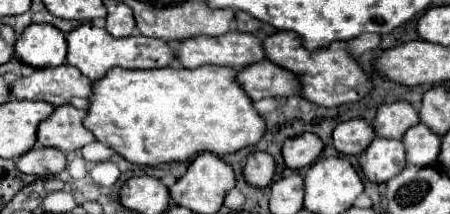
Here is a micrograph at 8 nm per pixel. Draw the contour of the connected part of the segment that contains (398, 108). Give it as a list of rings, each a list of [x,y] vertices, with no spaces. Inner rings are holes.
[[[395,101],[389,105],[381,105],[377,109],[377,117],[373,121],[375,133],[387,139],[401,139],[403,133],[419,123],[419,113],[407,101]]]

